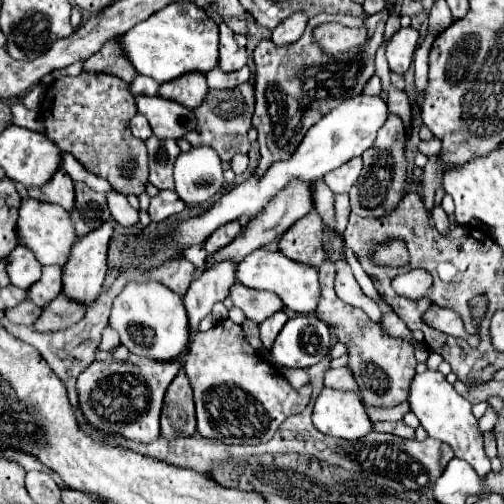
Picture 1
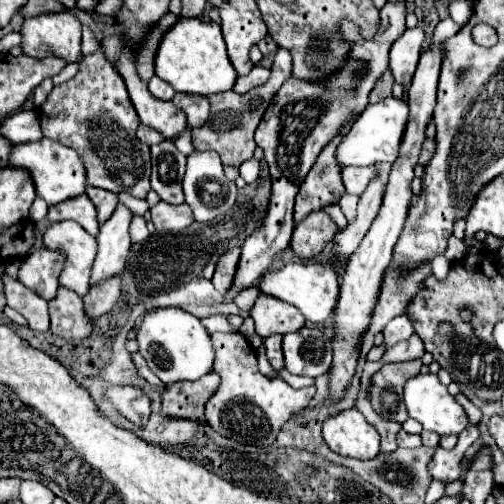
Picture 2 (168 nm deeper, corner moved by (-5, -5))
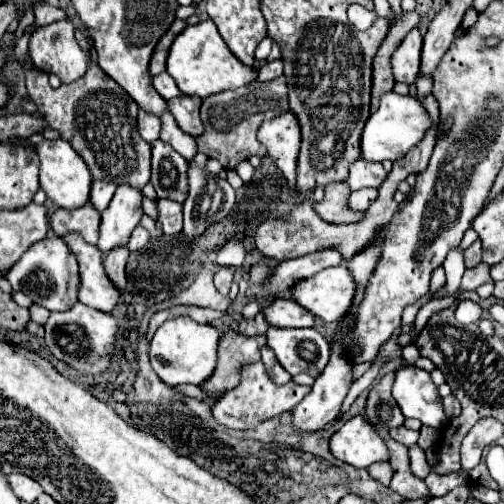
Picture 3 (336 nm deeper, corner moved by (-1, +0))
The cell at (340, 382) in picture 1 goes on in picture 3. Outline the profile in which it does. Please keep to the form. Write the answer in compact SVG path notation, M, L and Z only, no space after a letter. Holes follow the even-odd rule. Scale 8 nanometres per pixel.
M374 463L368 467L368 473L380 481L382 485L390 485L390 479L392 479L392 469L388 463Z

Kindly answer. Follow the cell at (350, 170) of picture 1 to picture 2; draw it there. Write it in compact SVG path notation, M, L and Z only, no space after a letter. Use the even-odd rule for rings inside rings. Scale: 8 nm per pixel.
M366 166L366 168L342 168L342 182L344 182L346 192L360 196L360 192L366 188L366 184L374 176L374 172L376 170L372 166Z

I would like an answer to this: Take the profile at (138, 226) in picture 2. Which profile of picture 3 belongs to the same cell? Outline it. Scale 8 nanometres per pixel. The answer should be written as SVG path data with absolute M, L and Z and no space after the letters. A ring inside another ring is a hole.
M138 225L138 227L134 229L130 241L128 241L128 249L130 249L130 251L140 251L140 249L144 249L144 247L148 245L148 241L150 241L150 233L148 233L144 227Z

